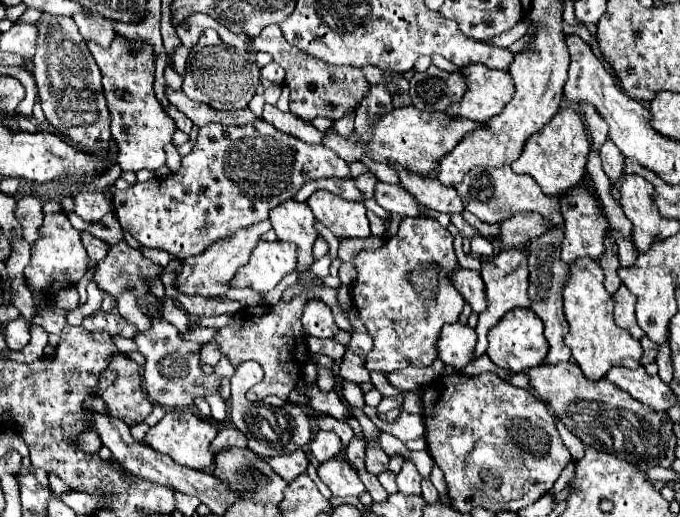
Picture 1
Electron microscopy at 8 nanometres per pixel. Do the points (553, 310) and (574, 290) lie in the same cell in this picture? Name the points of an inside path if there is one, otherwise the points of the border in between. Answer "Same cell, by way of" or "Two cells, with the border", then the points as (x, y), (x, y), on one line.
Two cells, with the border (570, 266), (569, 279), (567, 279), (562, 296), (564, 314), (569, 324), (569, 332), (564, 336), (564, 342), (571, 349), (572, 360)

